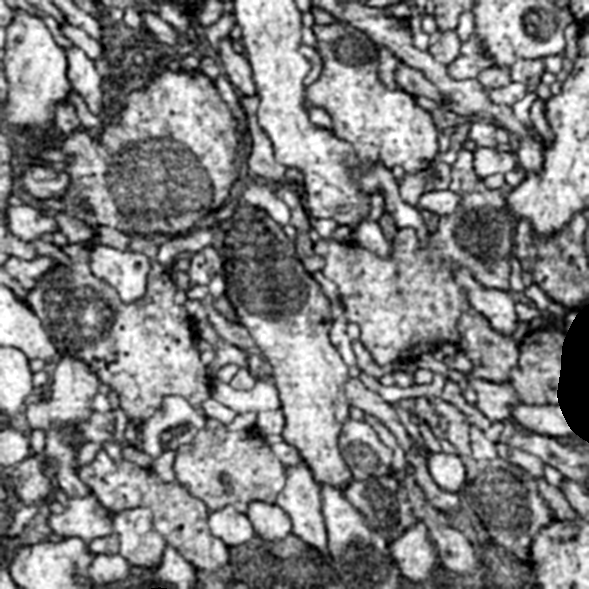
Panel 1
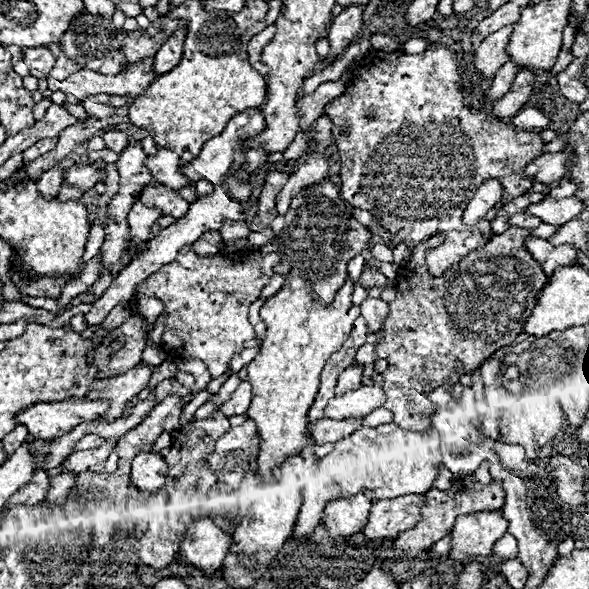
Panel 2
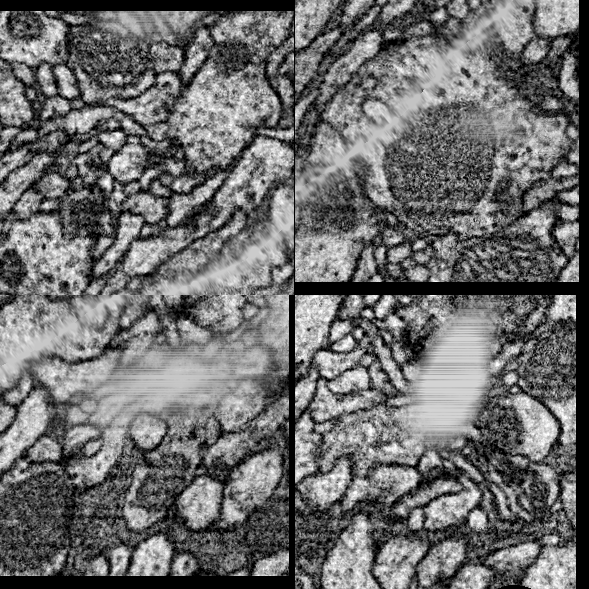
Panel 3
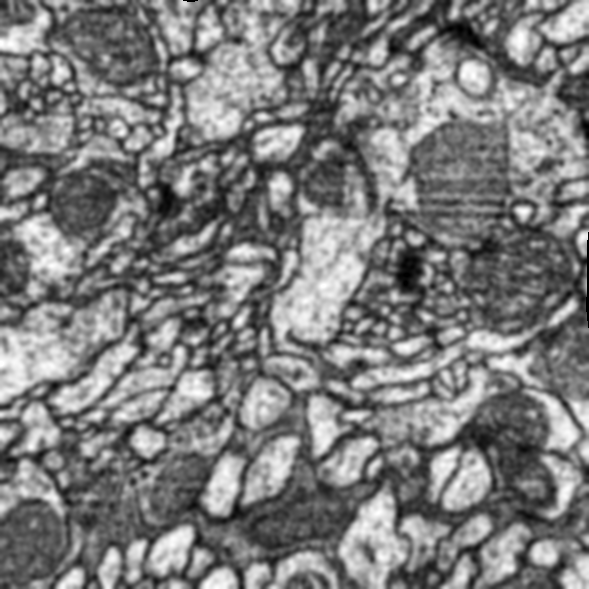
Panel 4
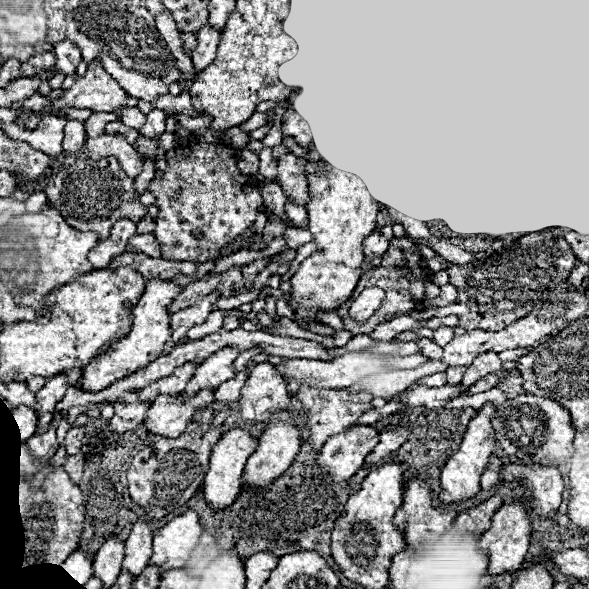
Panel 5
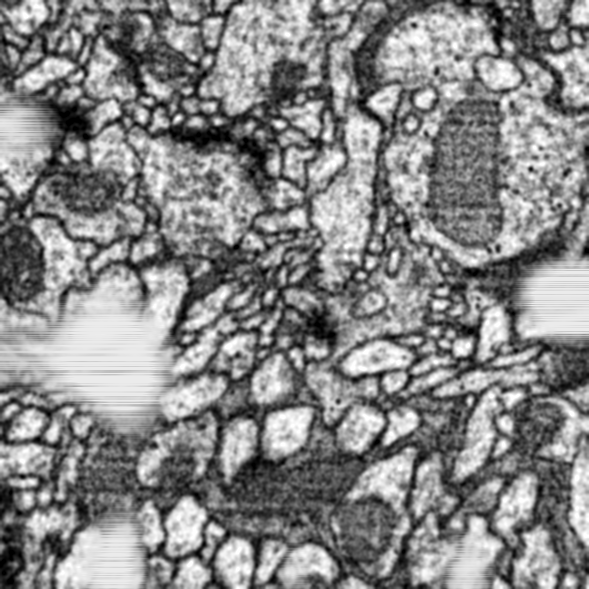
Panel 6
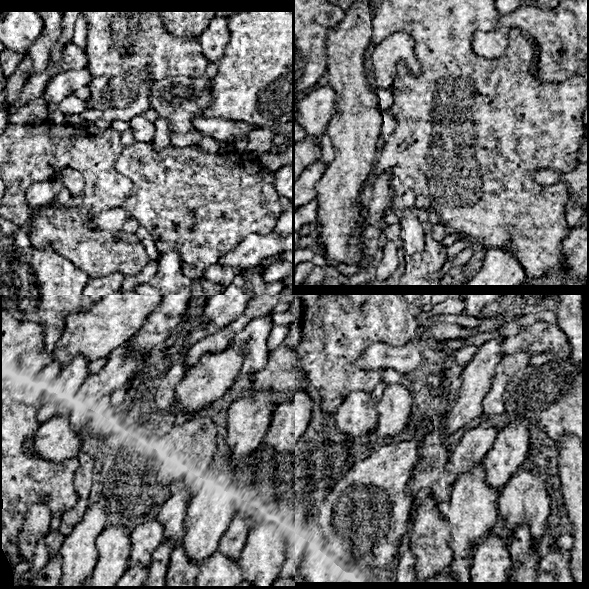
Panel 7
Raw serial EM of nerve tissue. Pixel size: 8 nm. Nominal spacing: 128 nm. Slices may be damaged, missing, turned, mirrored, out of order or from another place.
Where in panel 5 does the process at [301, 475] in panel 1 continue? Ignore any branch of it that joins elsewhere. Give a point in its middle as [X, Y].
[330, 412]

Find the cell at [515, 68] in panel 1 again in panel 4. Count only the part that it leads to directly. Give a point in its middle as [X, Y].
[41, 68]

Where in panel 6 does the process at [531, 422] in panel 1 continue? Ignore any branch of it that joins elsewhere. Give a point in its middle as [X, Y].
[167, 286]

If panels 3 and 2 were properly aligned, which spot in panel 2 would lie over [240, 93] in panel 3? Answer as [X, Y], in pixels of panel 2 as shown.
[225, 70]

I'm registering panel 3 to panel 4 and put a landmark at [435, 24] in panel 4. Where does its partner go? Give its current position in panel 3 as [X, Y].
[427, 7]

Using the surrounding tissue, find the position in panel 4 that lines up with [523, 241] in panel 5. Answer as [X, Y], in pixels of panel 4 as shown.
[531, 233]

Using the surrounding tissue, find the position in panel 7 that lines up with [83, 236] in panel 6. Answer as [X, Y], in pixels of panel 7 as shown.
[77, 259]

